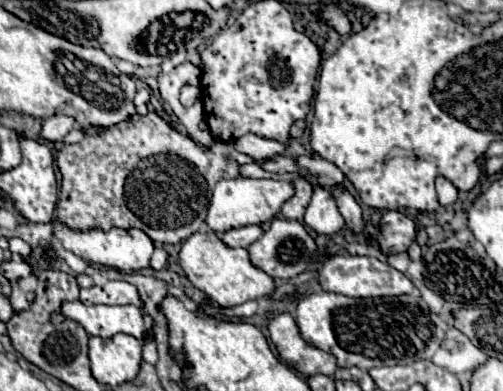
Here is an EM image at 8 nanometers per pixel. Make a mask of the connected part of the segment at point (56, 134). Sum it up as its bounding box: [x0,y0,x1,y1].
[38,116,74,142]

